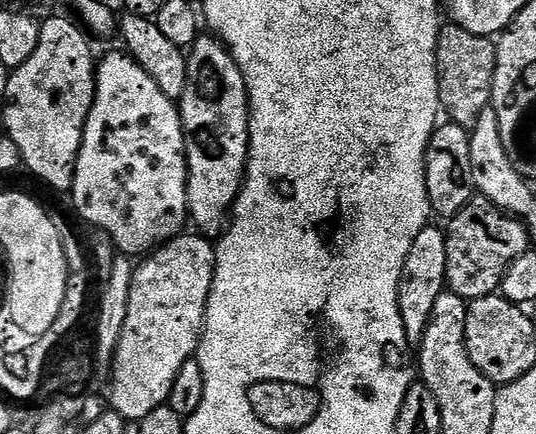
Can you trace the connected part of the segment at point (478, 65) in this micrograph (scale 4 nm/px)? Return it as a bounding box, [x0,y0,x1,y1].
[434,22,498,130]

